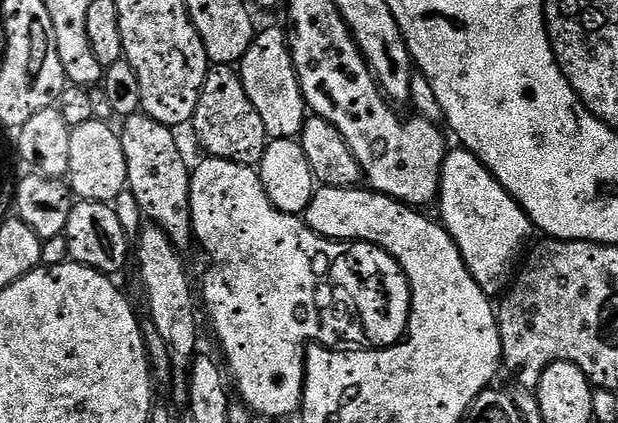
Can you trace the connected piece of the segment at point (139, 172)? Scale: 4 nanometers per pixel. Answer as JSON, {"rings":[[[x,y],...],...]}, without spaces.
{"rings":[[[140,111],[122,122],[121,136],[127,164],[127,189],[135,196],[146,220],[156,225],[180,251],[193,245],[191,228],[191,169],[179,150],[176,130]]]}

